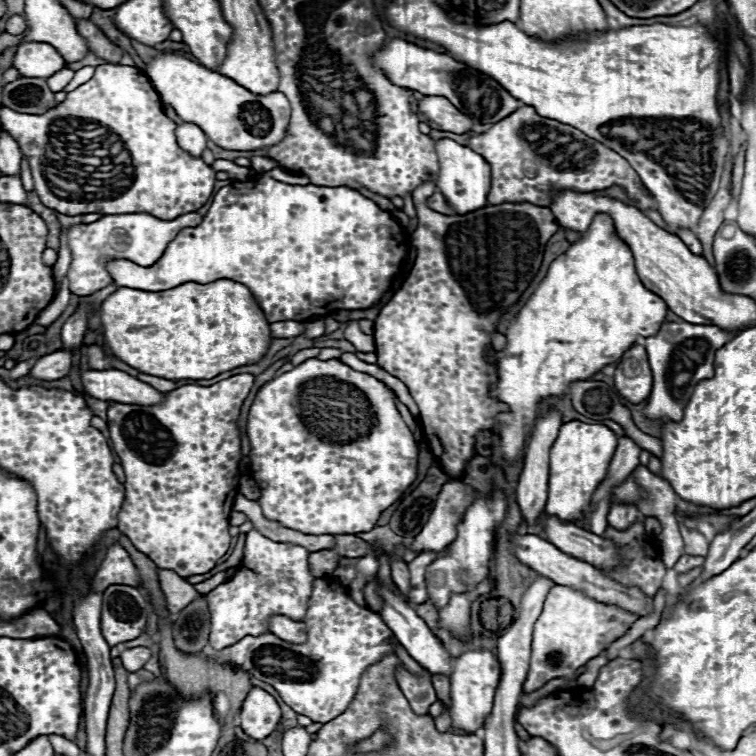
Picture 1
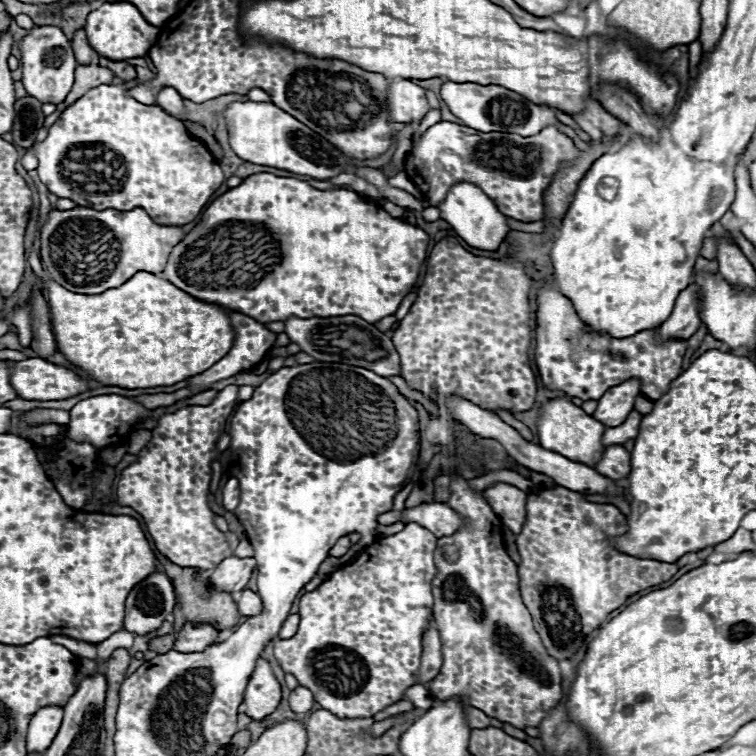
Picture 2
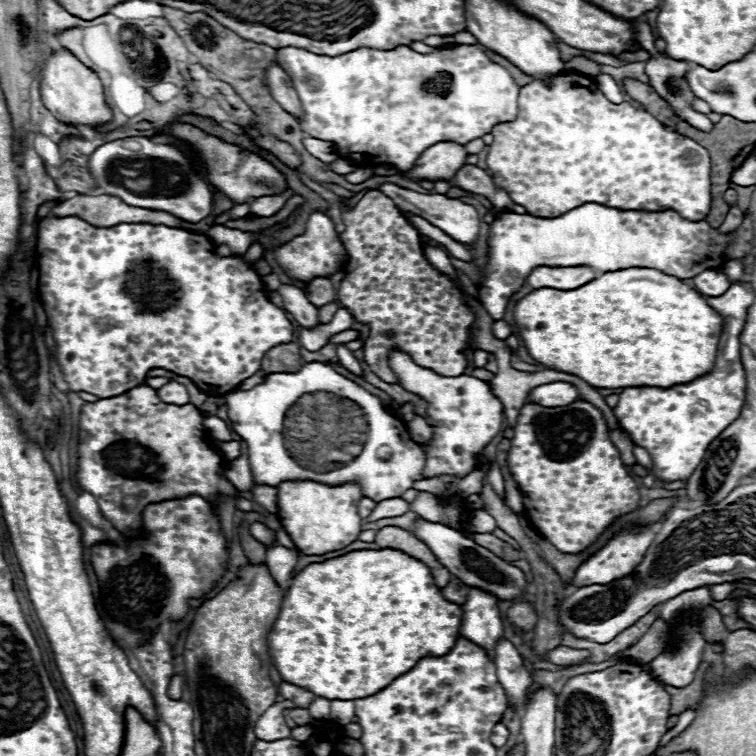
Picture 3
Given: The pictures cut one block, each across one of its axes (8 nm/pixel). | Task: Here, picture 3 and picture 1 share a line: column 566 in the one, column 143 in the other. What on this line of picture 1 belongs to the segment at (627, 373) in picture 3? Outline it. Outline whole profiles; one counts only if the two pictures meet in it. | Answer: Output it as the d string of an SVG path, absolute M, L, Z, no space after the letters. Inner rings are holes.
M216 280L210 284L186 282L162 292L118 288L102 302L98 316L104 330L104 340L118 360L126 362L138 372L164 380L210 380L232 368L254 364L266 354L272 340L270 324L266 322L252 292L244 284L232 280Z

